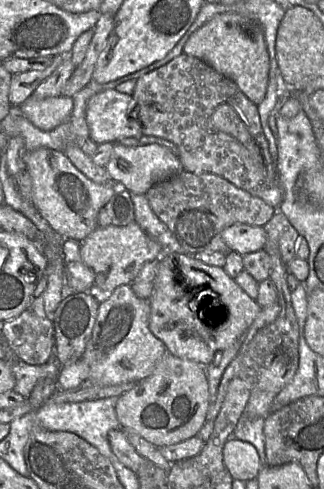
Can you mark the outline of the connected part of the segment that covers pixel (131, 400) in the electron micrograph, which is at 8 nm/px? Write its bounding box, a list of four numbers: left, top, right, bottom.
[115,351,208,448]

